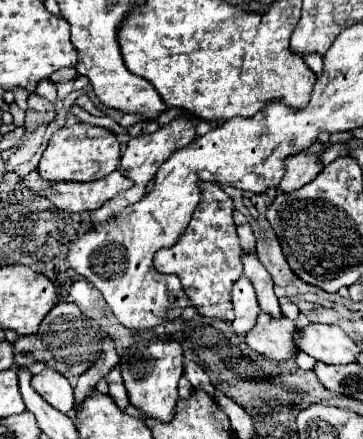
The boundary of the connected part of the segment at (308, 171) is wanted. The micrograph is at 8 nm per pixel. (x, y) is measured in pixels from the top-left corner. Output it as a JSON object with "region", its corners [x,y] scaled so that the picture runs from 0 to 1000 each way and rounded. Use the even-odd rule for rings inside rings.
{"region":[[[873,351],[796,355],[785,364],[785,401],[769,415],[763,433],[769,437],[807,437],[807,433],[824,433],[829,424],[851,419],[884,392],[884,378],[873,374],[873,364],[879,364]]]}

